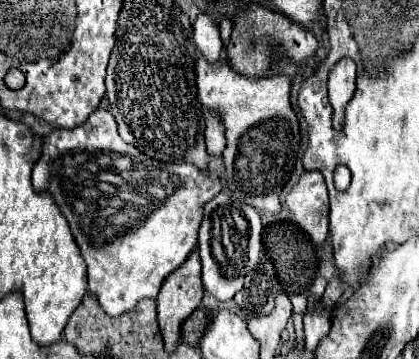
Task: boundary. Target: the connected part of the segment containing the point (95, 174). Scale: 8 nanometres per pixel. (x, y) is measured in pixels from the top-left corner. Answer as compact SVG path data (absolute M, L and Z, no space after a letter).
M96 109L88 121L72 131L64 131L64 129L56 129L52 131L50 135L42 137L42 149L40 149L40 159L36 161L34 169L32 169L32 185L36 189L36 193L48 193L54 197L54 203L60 207L62 215L66 217L68 225L70 225L70 231L80 247L80 253L88 265L88 285L90 285L90 293L98 299L100 307L106 311L106 315L110 317L118 317L118 315L124 315L126 311L132 311L138 301L142 299L156 299L164 279L174 271L178 269L186 259L188 255L192 253L192 249L196 247L198 243L198 227L200 227L200 221L202 221L202 207L204 203L208 203L212 197L216 197L220 191L222 191L222 185L216 177L210 177L210 175L202 175L194 165L166 165L166 163L158 163L156 159L150 159L146 155L142 155L142 151L134 149L132 145L124 143L120 133L118 133L118 125L112 117L112 113L108 109Z

